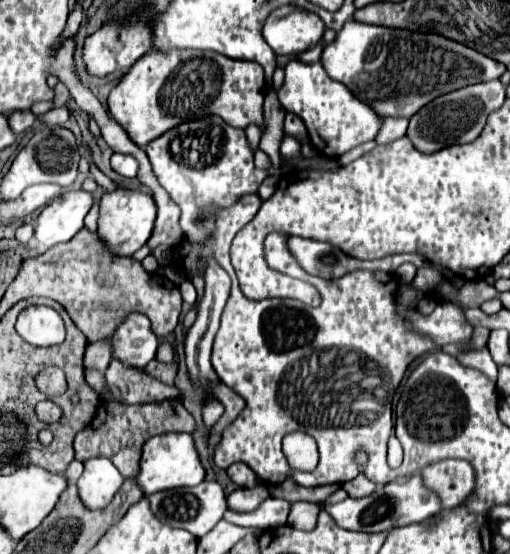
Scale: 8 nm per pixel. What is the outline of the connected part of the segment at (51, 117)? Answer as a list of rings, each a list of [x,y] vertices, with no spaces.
[[[51,109],[51,111],[47,111],[45,115],[43,115],[43,119],[45,119],[45,123],[47,125],[63,125],[67,119],[69,119],[69,111],[67,109]]]

